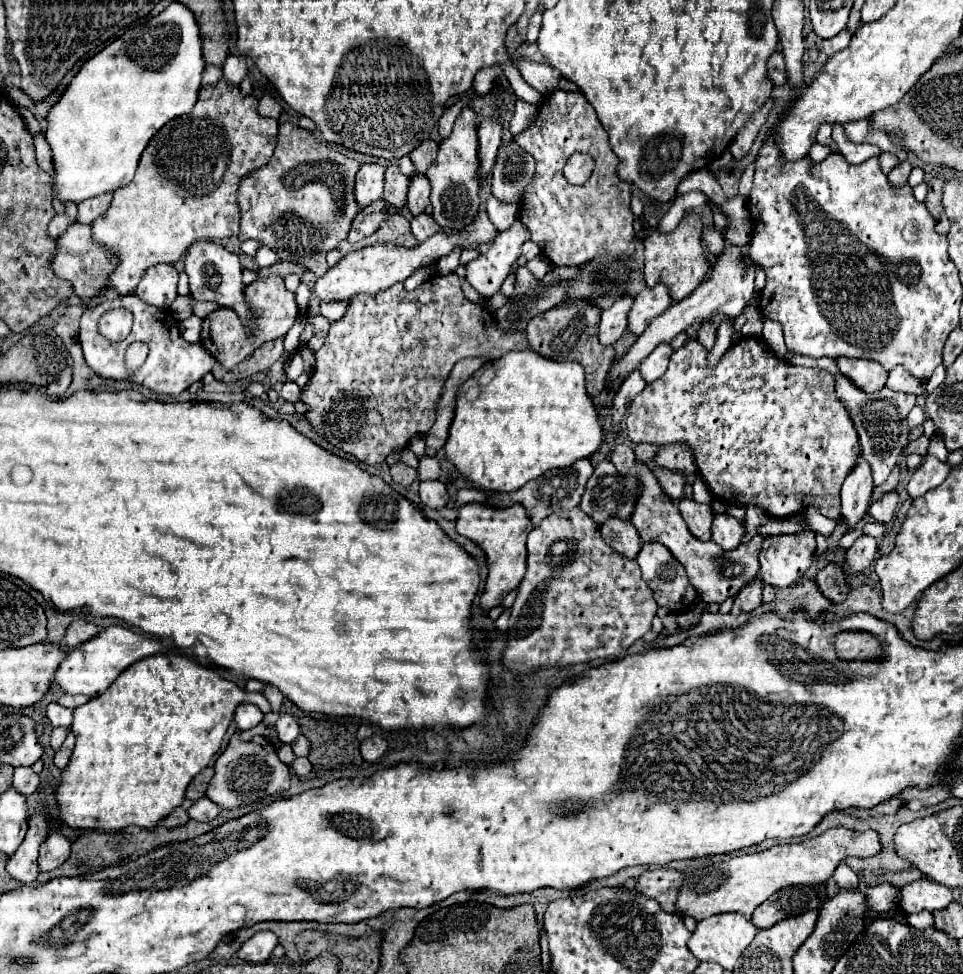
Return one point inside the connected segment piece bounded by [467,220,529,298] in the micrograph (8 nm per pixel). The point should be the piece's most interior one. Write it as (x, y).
(486, 274)

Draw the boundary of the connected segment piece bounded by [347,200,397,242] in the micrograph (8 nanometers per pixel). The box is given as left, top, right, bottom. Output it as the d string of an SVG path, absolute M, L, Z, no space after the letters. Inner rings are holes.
M377 200L373 204L369 204L367 208L363 208L351 226L351 232L347 236L349 242L359 242L365 236L371 236L373 232L379 230L379 226L389 220L393 214L397 212L397 208L391 208L391 204L387 204L387 200Z

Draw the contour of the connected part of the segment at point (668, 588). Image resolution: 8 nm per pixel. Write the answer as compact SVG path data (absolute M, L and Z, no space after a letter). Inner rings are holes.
M659 542L643 544L637 554L643 580L653 590L655 602L673 612L687 612L697 600L695 588L689 584L685 568Z

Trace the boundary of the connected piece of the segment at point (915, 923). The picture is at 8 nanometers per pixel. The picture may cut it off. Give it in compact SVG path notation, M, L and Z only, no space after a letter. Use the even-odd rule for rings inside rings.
M931 912L911 914L911 916L907 916L907 924L909 924L911 928L919 928L919 930L923 930L923 928L933 928L933 916L931 916Z

